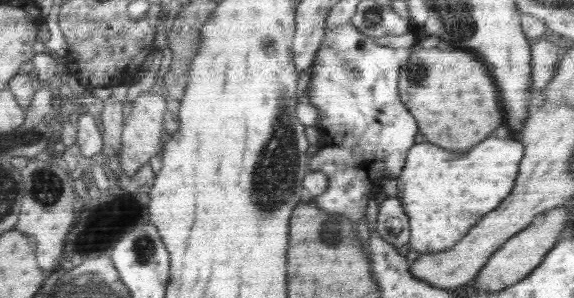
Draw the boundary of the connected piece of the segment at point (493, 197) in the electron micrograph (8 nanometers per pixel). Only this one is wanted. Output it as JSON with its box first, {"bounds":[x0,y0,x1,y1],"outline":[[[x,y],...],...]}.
{"bounds":[396,138,523,255],"outline":[[[487,138],[485,142],[481,142],[481,146],[475,146],[473,150],[465,151],[465,154],[459,154],[459,152],[443,150],[435,144],[429,144],[429,142],[418,142],[413,146],[413,150],[409,153],[407,162],[401,172],[400,176],[396,178],[396,186],[399,194],[396,196],[399,198],[402,204],[405,214],[409,216],[408,221],[410,224],[410,239],[408,240],[408,246],[416,250],[420,255],[429,254],[433,252],[441,252],[443,250],[451,249],[453,244],[457,244],[463,236],[479,222],[479,218],[487,212],[491,212],[493,208],[497,208],[499,205],[503,204],[505,197],[508,197],[510,193],[515,189],[516,178],[519,176],[519,170],[521,162],[523,161],[523,144],[520,140],[513,140],[513,138]]]}

